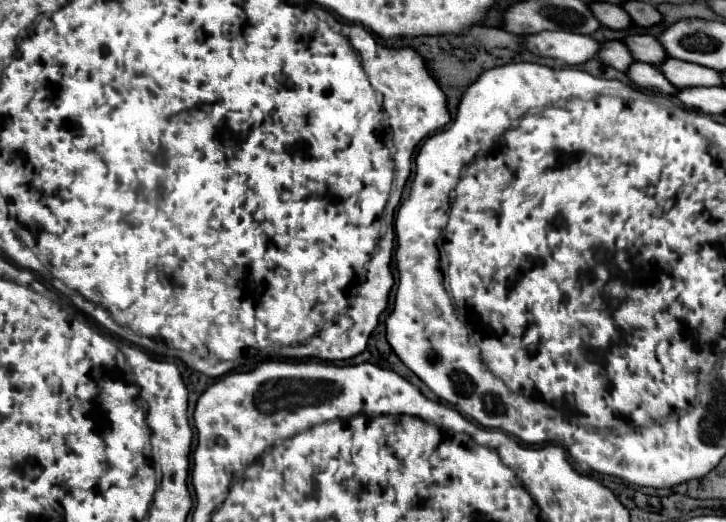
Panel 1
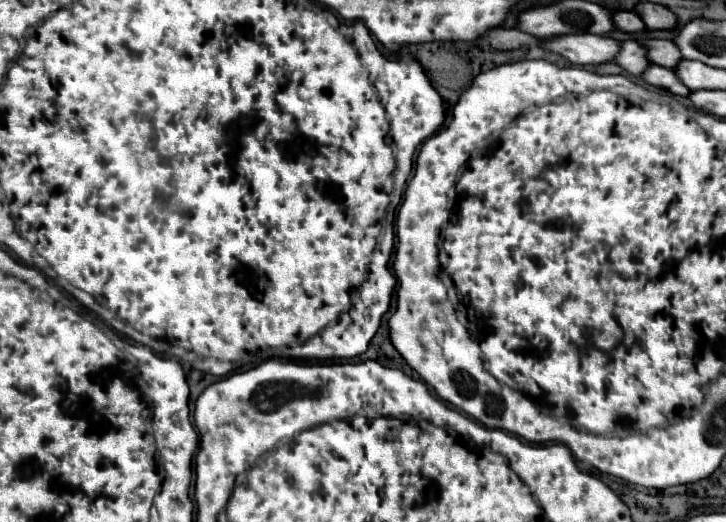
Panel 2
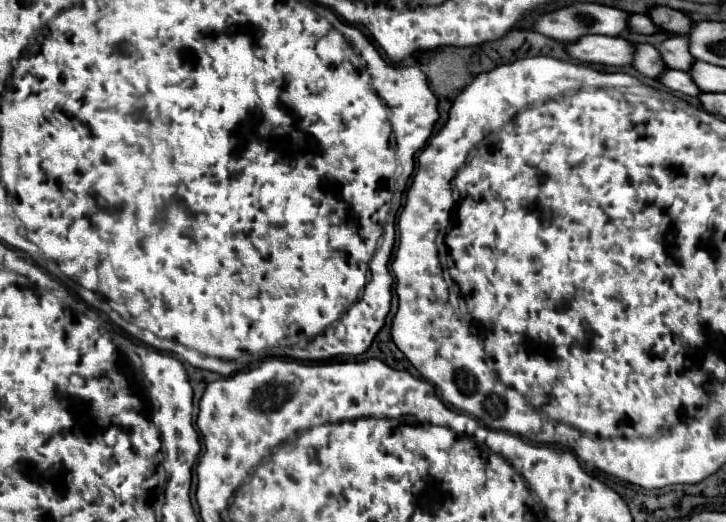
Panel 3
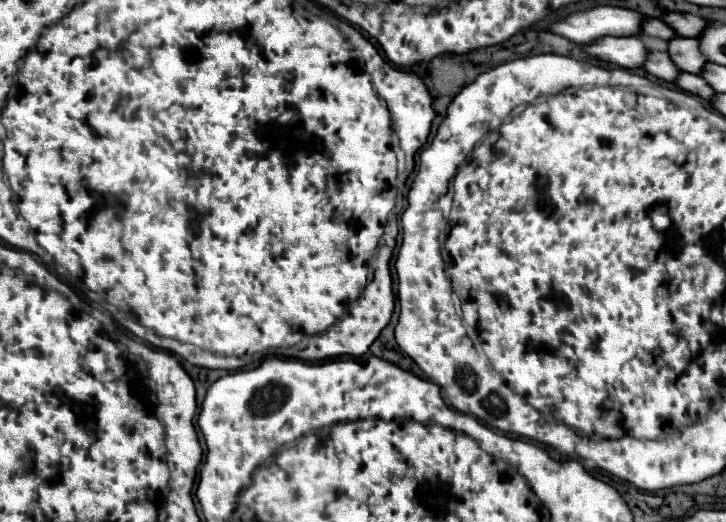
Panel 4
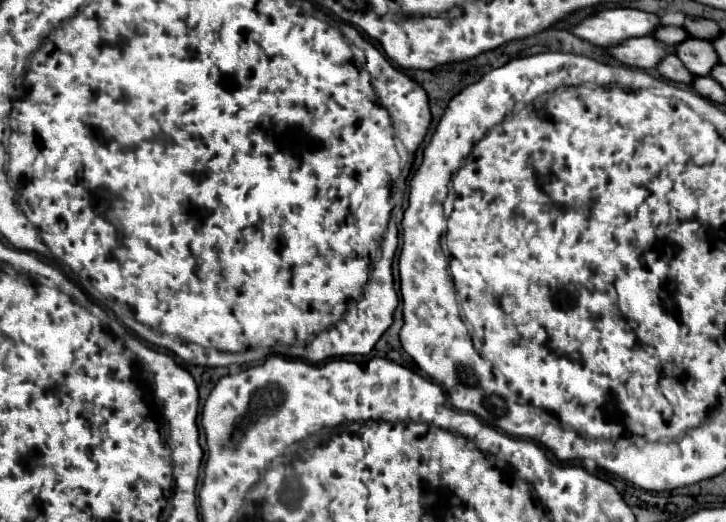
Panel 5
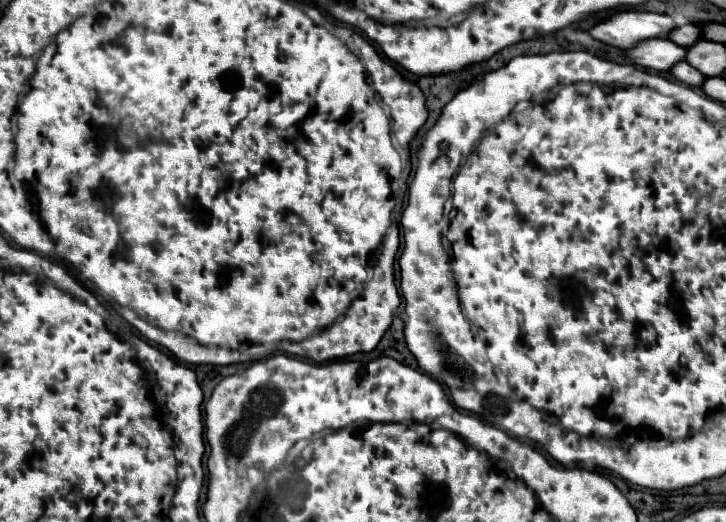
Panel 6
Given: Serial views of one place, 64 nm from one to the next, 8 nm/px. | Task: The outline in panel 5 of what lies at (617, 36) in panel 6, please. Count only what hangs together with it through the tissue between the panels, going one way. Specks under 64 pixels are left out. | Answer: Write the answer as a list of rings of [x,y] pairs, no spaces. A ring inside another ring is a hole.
[[[608,8],[582,20],[578,26],[570,28],[570,32],[596,46],[610,48],[630,38],[650,36],[658,26],[662,26],[662,20],[656,14],[634,8]]]

